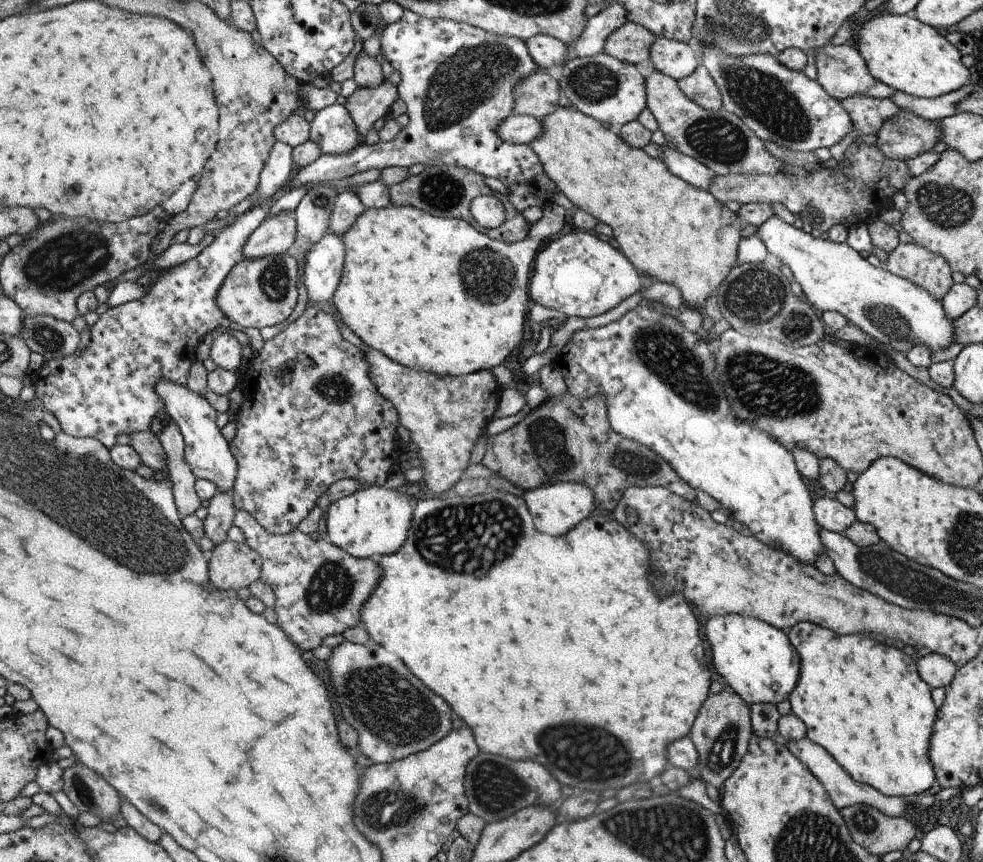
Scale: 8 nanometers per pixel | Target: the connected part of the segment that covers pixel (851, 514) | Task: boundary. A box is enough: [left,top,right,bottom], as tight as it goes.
[813,498,857,533]

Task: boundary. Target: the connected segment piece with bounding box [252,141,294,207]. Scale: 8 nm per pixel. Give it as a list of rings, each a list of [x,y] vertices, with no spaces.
[[[282,141],[273,144],[270,158],[265,170],[261,174],[261,183],[258,185],[259,198],[254,205],[265,203],[266,199],[278,196],[282,190],[288,188],[290,176],[294,172],[293,147]]]

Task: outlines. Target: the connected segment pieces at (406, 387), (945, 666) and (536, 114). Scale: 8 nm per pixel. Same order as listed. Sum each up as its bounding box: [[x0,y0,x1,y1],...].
[[365,349,503,496],[917,653,957,689],[513,70,560,120]]

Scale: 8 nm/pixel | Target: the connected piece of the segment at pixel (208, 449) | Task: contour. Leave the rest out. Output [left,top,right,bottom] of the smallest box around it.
[157,381,237,493]

